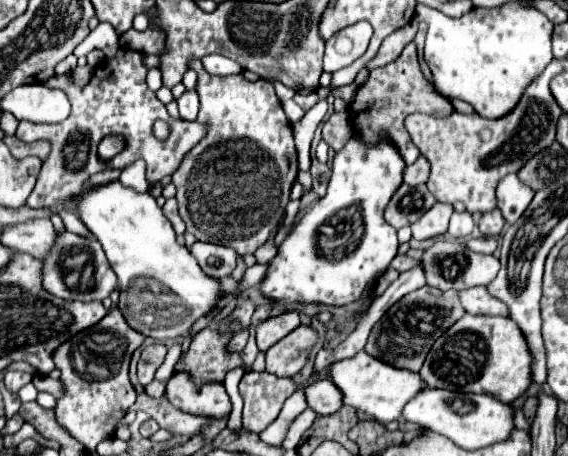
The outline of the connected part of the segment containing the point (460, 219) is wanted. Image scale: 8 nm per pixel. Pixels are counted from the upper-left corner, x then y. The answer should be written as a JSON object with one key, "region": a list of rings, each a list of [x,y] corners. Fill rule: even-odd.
{"region":[[[454,212],[452,218],[450,218],[450,228],[448,228],[448,238],[456,240],[456,238],[464,238],[464,236],[470,236],[474,228],[474,220],[468,212],[460,214],[460,212]]]}

